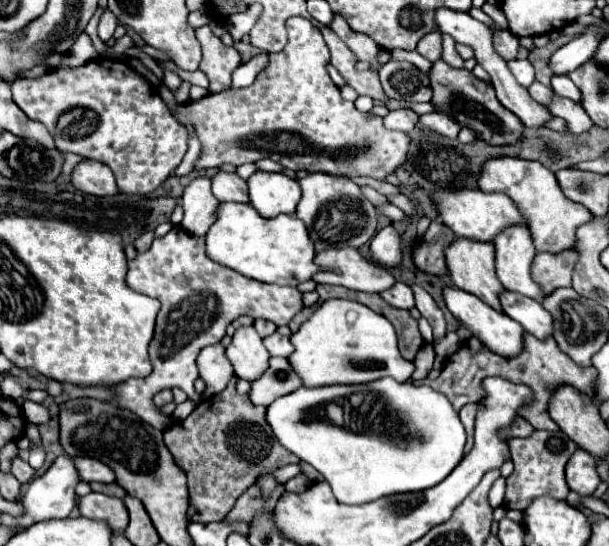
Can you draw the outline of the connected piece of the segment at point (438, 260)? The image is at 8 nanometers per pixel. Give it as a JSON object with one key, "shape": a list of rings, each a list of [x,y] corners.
{"shape":[[[432,220],[428,232],[424,234],[422,242],[418,242],[414,250],[414,264],[420,270],[434,276],[448,274],[444,250],[446,250],[446,244],[452,244],[452,242],[454,242],[454,232],[440,220]]]}

